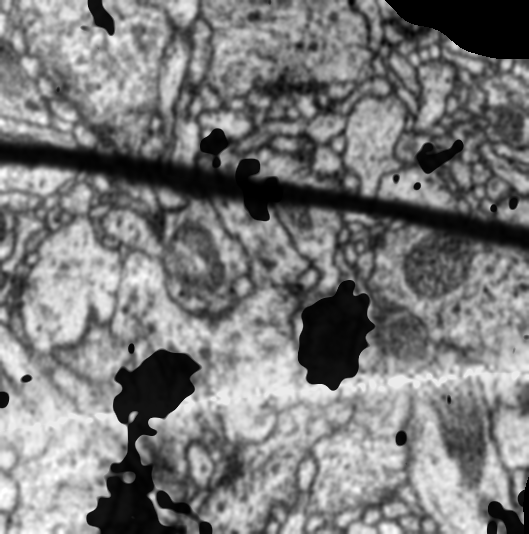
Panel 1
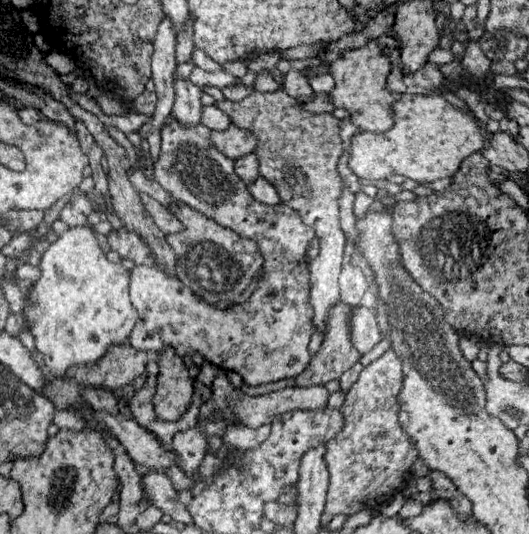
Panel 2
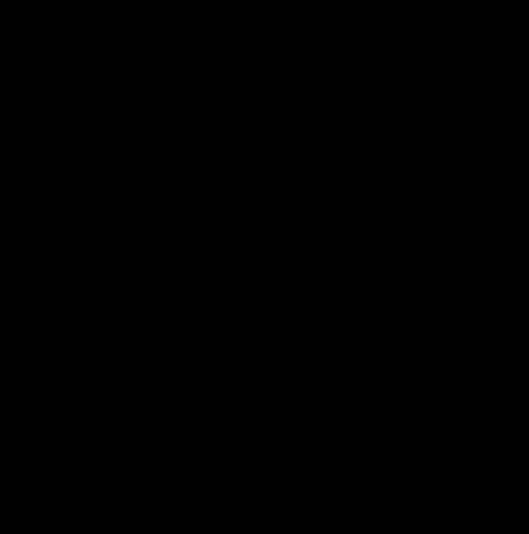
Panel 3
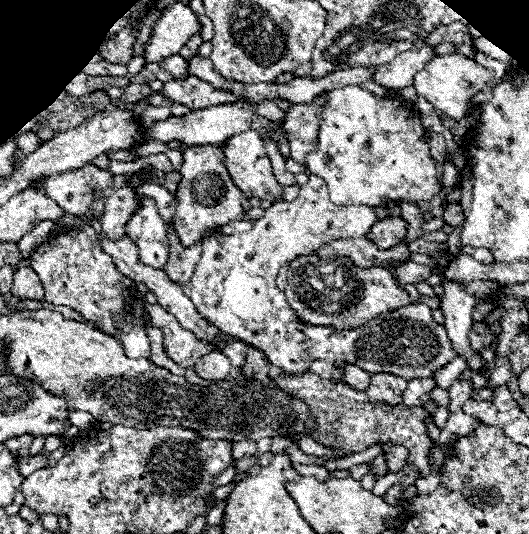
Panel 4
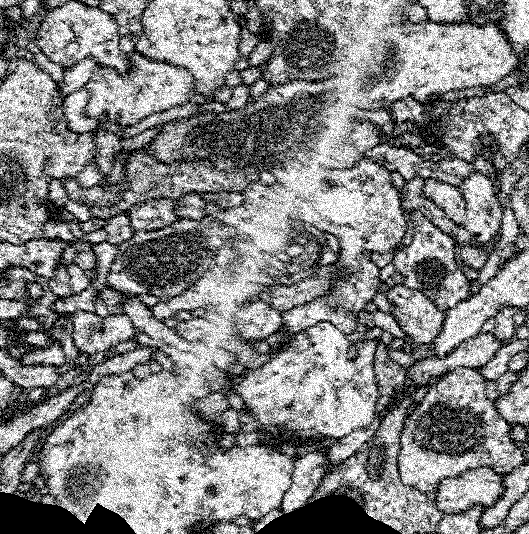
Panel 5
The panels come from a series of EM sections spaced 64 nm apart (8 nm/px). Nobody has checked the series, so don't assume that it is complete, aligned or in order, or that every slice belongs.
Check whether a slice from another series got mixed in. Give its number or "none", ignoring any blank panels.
none

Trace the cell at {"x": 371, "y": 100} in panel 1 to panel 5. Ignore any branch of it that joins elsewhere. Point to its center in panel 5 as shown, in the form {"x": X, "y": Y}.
{"x": 151, "y": 85}

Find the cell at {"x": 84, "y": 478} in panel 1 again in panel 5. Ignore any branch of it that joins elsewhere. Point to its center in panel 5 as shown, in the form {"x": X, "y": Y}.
{"x": 453, "y": 427}

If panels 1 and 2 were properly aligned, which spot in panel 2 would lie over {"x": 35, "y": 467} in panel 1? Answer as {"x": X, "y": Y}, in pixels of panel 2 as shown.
{"x": 36, "y": 468}

